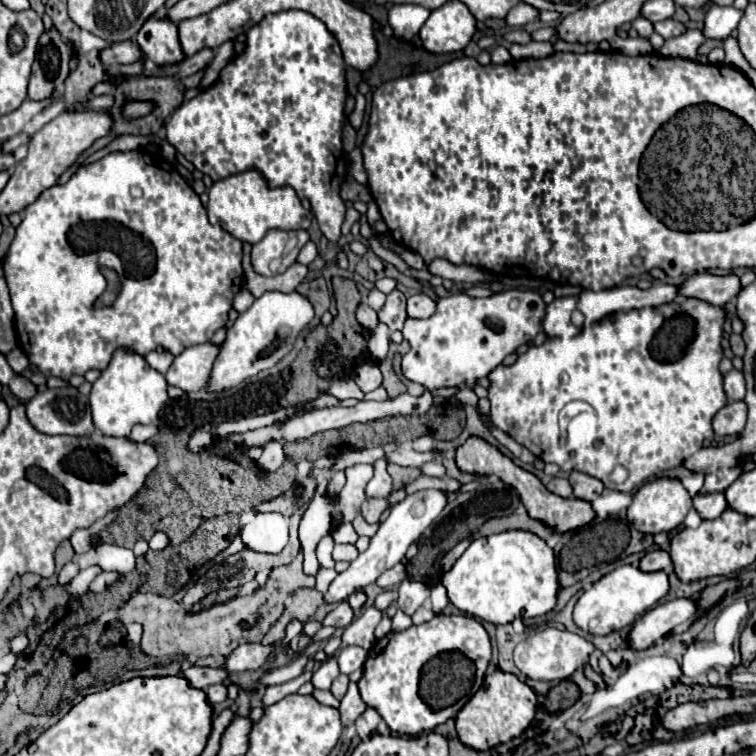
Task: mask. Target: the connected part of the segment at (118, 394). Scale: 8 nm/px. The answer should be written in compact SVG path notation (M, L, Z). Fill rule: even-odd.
M119 348L111 356L109 366L93 382L89 394L93 422L105 436L127 436L135 424L151 424L167 400L165 376L153 370L145 356L131 352L131 348Z

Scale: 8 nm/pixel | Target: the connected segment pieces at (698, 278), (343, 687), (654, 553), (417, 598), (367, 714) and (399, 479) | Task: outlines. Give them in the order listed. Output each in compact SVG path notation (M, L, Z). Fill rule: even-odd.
M701 272L681 284L681 294L689 298L699 298L715 306L725 306L727 302L735 300L739 290L741 290L741 280L735 274L715 276L709 272Z
M341 674L341 676L333 682L333 686L331 686L331 694L333 694L337 700L341 700L341 698L345 696L345 692L347 692L347 686L349 686L349 676L347 676L347 674Z
M655 548L651 552L647 552L643 558L641 558L641 564L639 568L643 572L657 572L657 570L663 570L667 574L673 572L673 564L671 564L671 556L669 552L661 550L661 548Z
M403 580L397 592L399 592L397 606L409 616L429 598L429 586L423 582L415 582L415 580Z
M367 708L367 710L363 712L363 716L359 716L359 718L355 720L357 734L359 734L363 740L367 740L367 738L377 730L377 724L379 724L379 722L381 722L379 712L373 710L373 708Z
M391 464L391 478L393 478L395 490L403 488L407 482L413 482L419 476L421 476L419 468L403 468L403 466L397 466L397 464Z

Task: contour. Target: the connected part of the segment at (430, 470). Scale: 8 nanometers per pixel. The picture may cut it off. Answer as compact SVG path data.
M433 460L433 462L427 462L421 466L423 474L427 476L437 476L437 478L447 478L447 472L445 472L445 466L441 460Z

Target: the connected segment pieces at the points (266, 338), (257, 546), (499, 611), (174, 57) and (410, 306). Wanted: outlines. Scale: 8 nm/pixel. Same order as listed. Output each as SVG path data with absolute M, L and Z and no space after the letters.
M265 292L257 298L249 310L239 314L235 324L227 330L227 338L223 342L221 354L215 360L209 390L225 390L239 384L245 378L259 374L275 366L285 354L289 354L295 346L297 336L305 326L309 326L315 318L315 308L305 294L299 292Z
M255 514L251 522L241 528L241 540L255 552L277 554L289 540L287 518L281 514Z
M505 530L473 540L453 568L443 572L441 584L459 610L493 624L509 624L521 614L525 618L547 614L557 602L559 588L553 550L525 530Z
M149 18L137 32L137 44L145 56L161 68L185 60L177 38L177 26L167 18Z
M425 292L413 294L411 298L407 298L407 314L411 318L431 318L435 314L435 304L437 302Z

